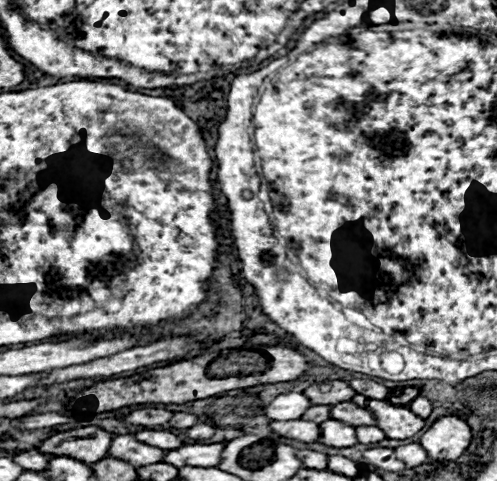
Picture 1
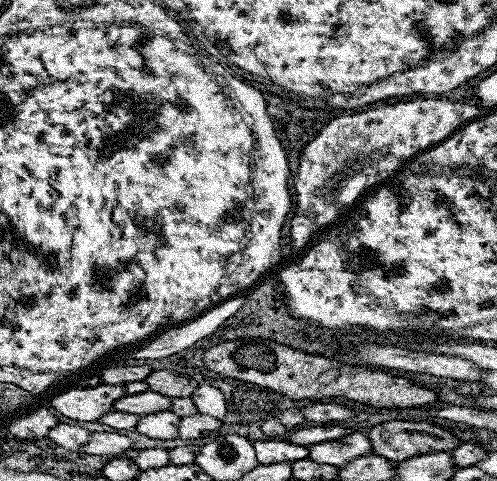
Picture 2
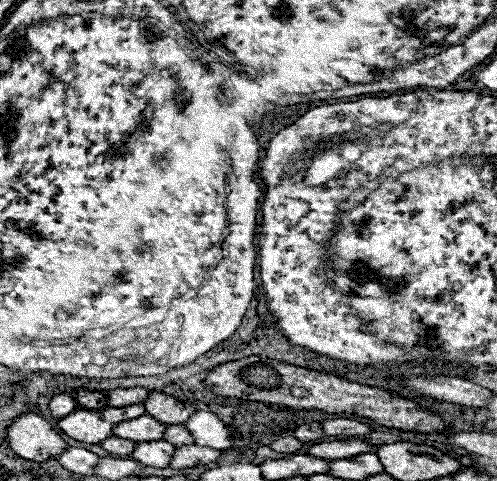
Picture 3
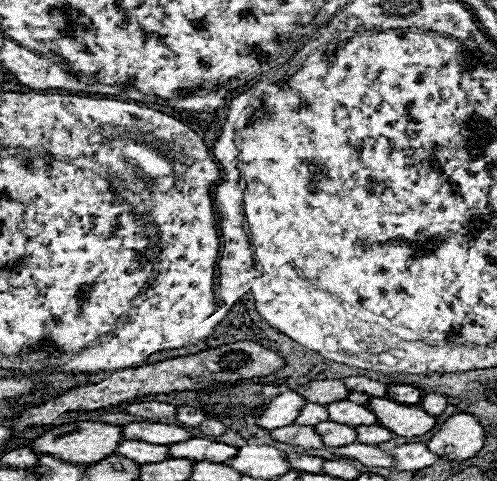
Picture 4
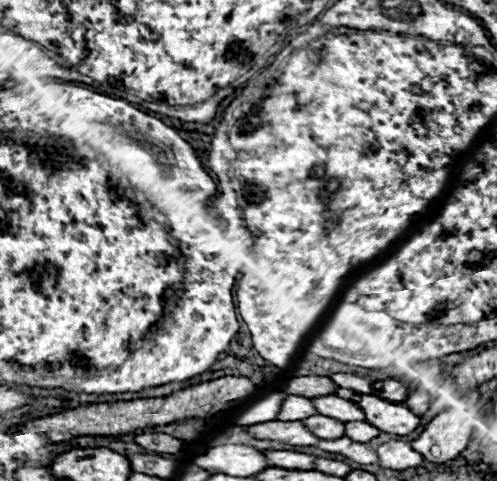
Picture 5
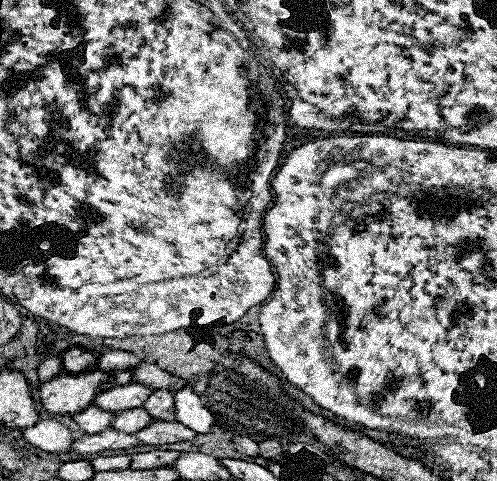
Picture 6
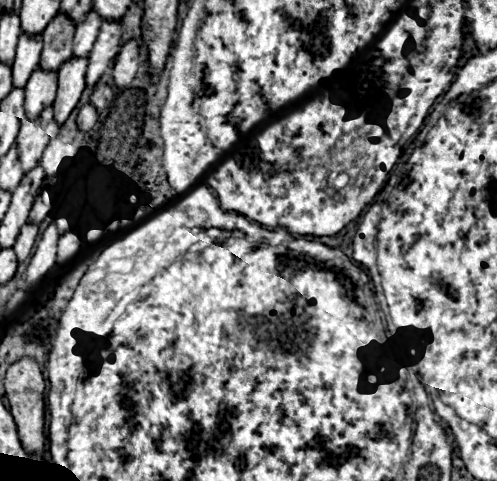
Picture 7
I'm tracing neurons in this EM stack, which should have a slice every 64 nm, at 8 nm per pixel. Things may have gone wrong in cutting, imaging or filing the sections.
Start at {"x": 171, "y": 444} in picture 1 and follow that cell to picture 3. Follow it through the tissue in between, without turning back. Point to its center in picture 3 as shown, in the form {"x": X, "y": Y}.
{"x": 338, "y": 449}

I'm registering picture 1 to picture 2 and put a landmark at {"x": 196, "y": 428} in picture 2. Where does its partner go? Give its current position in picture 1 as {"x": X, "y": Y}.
{"x": 295, "y": 434}

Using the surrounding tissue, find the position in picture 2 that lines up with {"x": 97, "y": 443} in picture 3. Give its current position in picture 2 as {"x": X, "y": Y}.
{"x": 101, "y": 422}

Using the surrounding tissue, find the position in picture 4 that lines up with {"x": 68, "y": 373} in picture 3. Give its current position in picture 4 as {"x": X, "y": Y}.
{"x": 433, "y": 371}

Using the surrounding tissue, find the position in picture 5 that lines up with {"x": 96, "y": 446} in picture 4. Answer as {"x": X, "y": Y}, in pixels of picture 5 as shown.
{"x": 115, "y": 474}

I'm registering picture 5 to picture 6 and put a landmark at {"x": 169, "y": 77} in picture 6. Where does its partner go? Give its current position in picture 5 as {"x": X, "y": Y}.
{"x": 358, "y": 120}

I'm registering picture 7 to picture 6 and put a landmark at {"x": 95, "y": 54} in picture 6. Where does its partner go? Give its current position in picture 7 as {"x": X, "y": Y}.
{"x": 308, "y": 466}

